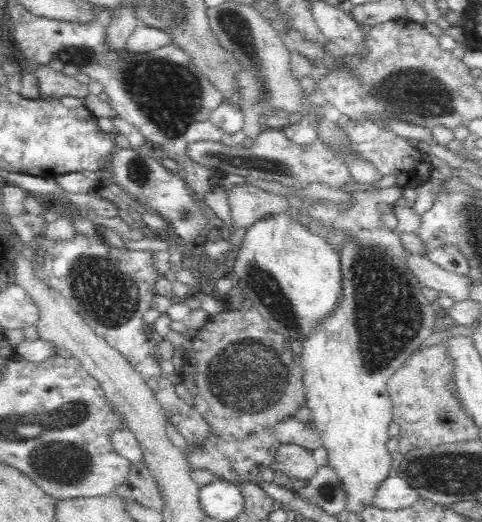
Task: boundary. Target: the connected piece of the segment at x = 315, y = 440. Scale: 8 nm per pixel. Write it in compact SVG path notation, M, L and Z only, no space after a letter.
M294 416L276 425L274 435L281 444L304 447L311 453L321 446L320 437L314 433L314 429L310 424L302 423Z

